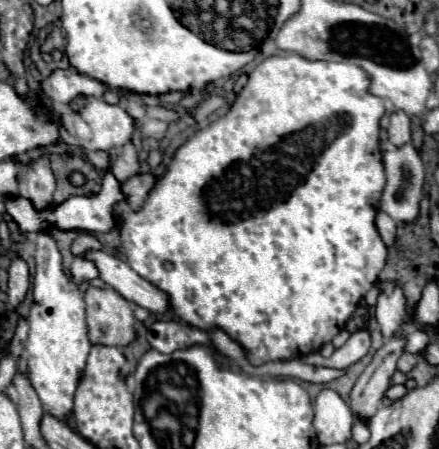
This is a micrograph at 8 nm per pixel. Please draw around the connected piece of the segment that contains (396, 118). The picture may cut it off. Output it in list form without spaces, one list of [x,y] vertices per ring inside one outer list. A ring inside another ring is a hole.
[[[403,111],[391,113],[391,125],[387,129],[387,135],[389,143],[393,143],[395,147],[411,143],[411,121]]]

